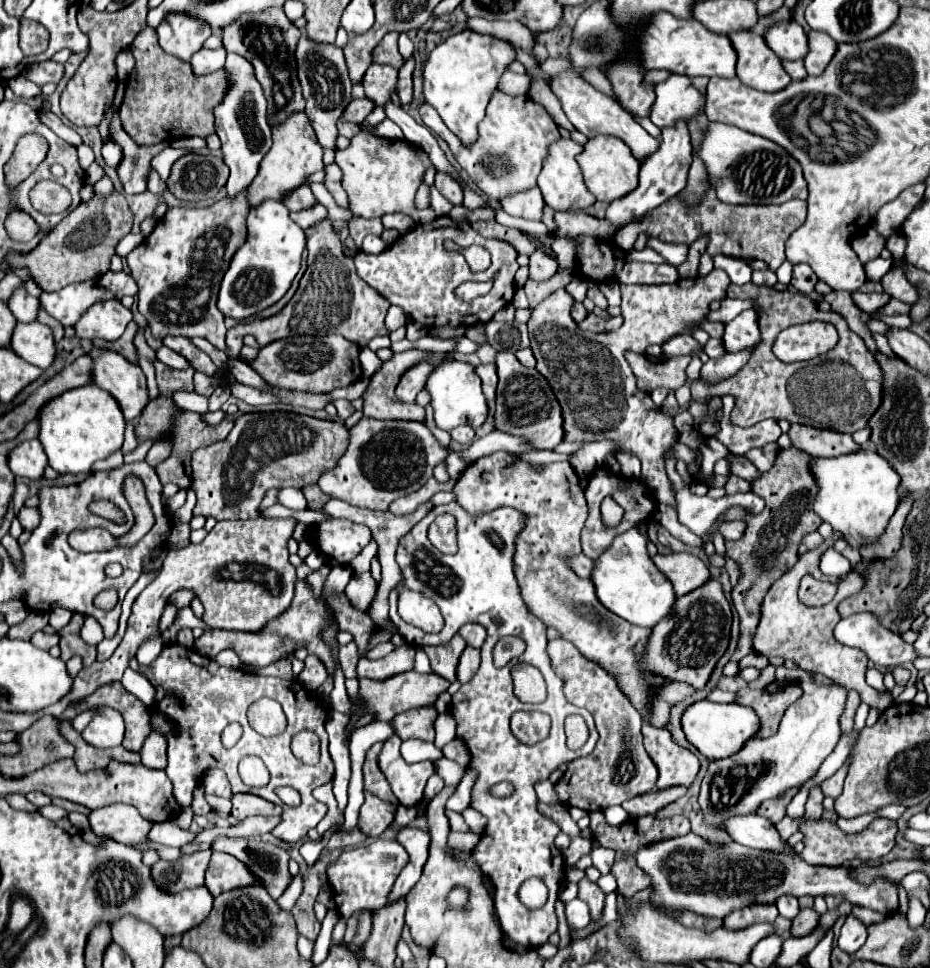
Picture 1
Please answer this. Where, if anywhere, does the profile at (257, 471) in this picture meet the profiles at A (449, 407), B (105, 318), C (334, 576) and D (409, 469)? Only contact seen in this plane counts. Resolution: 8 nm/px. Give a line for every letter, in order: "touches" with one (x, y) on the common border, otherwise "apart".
A: apart
B: apart
C: apart
D: touches (338, 458)

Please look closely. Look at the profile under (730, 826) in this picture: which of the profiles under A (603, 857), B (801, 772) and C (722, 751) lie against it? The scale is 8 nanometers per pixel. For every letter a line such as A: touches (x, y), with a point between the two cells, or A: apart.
A: apart
B: touches (736, 815)
C: apart

